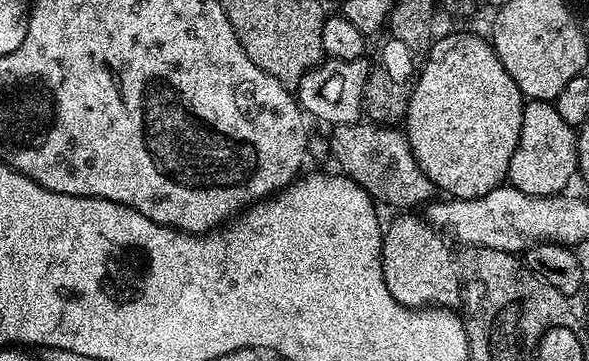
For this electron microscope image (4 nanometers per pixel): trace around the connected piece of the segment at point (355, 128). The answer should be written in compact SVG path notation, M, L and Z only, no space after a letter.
M370 121L340 123L332 130L335 132L331 135L331 155L339 162L338 170L361 189L365 189L376 204L388 203L391 207L399 207L395 209L419 209L415 207L422 208L436 198L437 188L435 182L424 173L419 162L415 160L415 154L406 134L402 130L395 130L399 129Z

